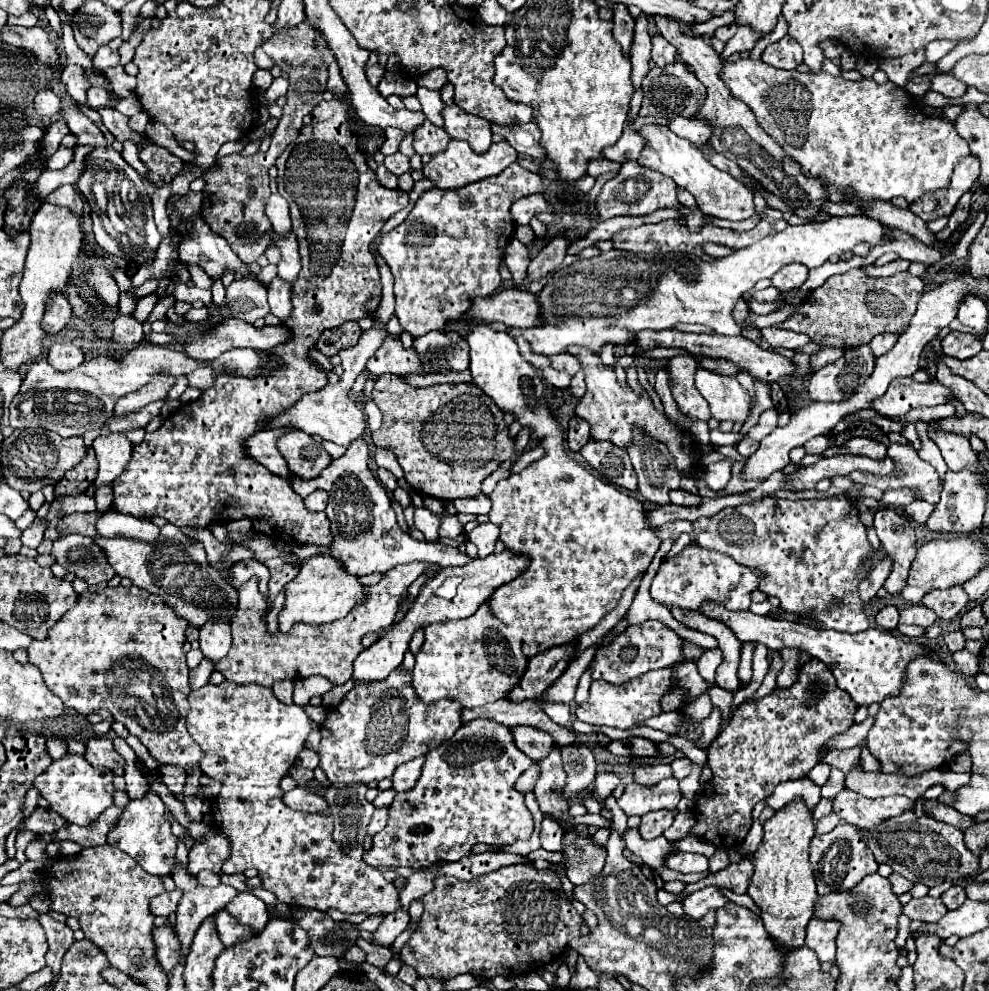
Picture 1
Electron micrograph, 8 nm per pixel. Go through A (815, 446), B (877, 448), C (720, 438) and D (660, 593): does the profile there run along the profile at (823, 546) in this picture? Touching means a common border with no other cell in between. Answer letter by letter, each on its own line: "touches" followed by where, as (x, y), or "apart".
A: apart
B: apart
C: apart
D: touches (732, 559)

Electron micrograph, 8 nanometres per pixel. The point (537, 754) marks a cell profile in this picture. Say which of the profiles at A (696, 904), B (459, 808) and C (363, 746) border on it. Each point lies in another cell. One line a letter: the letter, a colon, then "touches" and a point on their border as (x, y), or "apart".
A: apart
B: touches (518, 747)
C: apart

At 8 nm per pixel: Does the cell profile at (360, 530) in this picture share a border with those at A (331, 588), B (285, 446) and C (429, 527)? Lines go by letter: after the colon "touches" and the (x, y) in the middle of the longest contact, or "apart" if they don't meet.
A: touches (344, 565)
B: touches (320, 473)
C: touches (431, 542)

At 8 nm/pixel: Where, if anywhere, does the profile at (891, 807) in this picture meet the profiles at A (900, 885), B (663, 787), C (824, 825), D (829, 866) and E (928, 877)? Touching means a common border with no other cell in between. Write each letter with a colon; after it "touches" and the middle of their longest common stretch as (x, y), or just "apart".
A: apart
B: apart
C: touches (838, 814)
D: touches (852, 824)
E: touches (883, 822)

